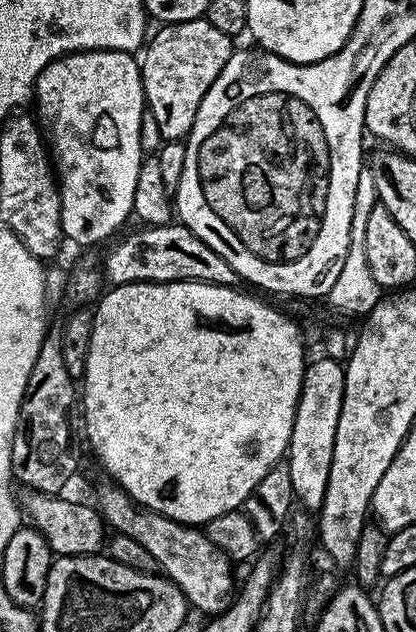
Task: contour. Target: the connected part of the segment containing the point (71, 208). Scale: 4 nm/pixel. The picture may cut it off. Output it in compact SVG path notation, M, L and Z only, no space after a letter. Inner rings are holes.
M68 52L66 56L50 60L45 70L41 70L35 83L33 100L39 103L37 116L42 131L47 134L55 132L55 145L50 145L49 152L54 167L61 173L57 183L64 237L75 244L110 241L116 235L114 232L126 222L127 216L129 220L132 215L139 165L145 159L138 136L145 107L140 61L129 52Z

